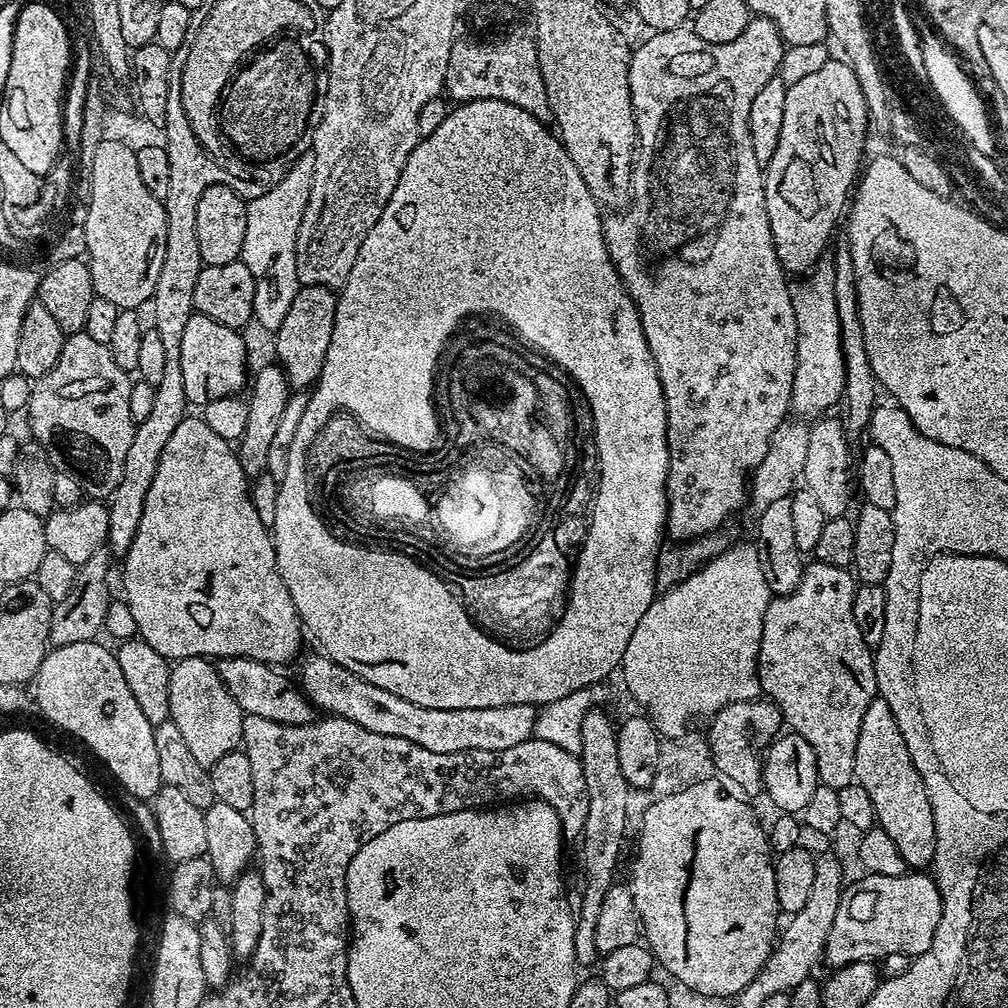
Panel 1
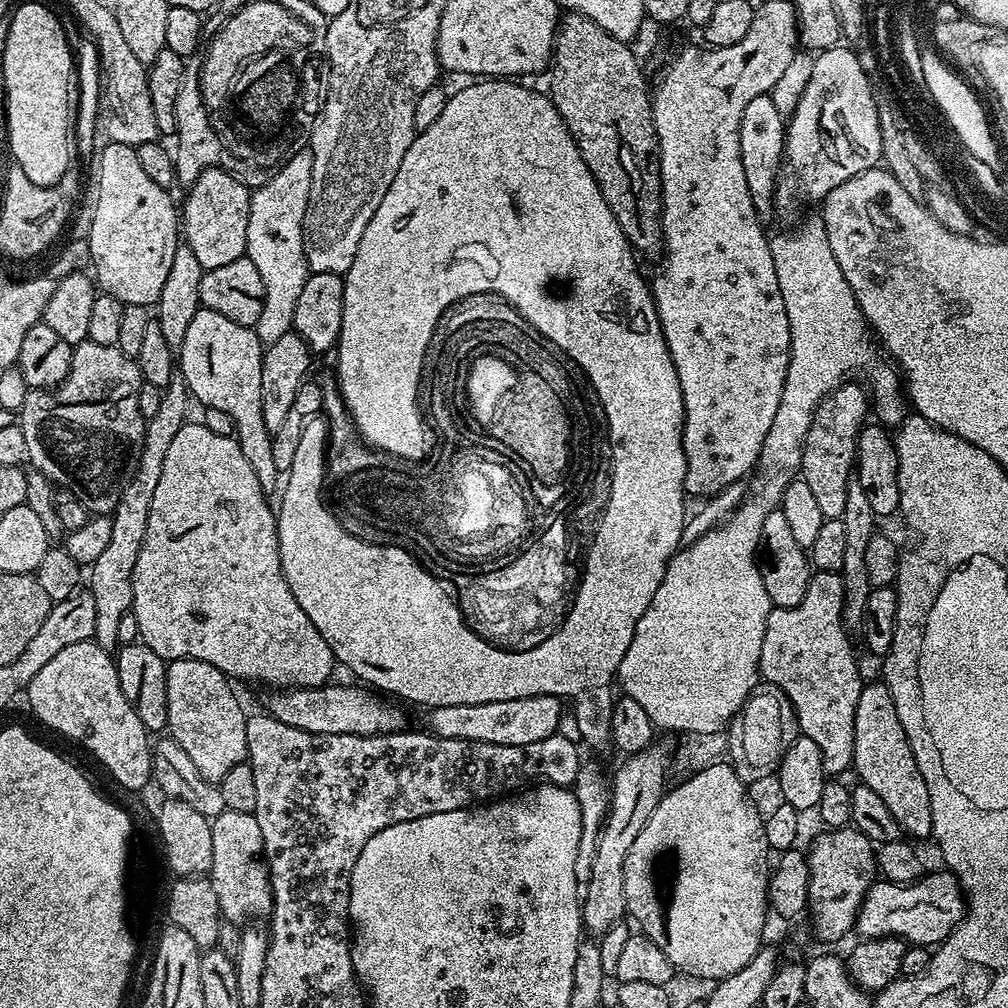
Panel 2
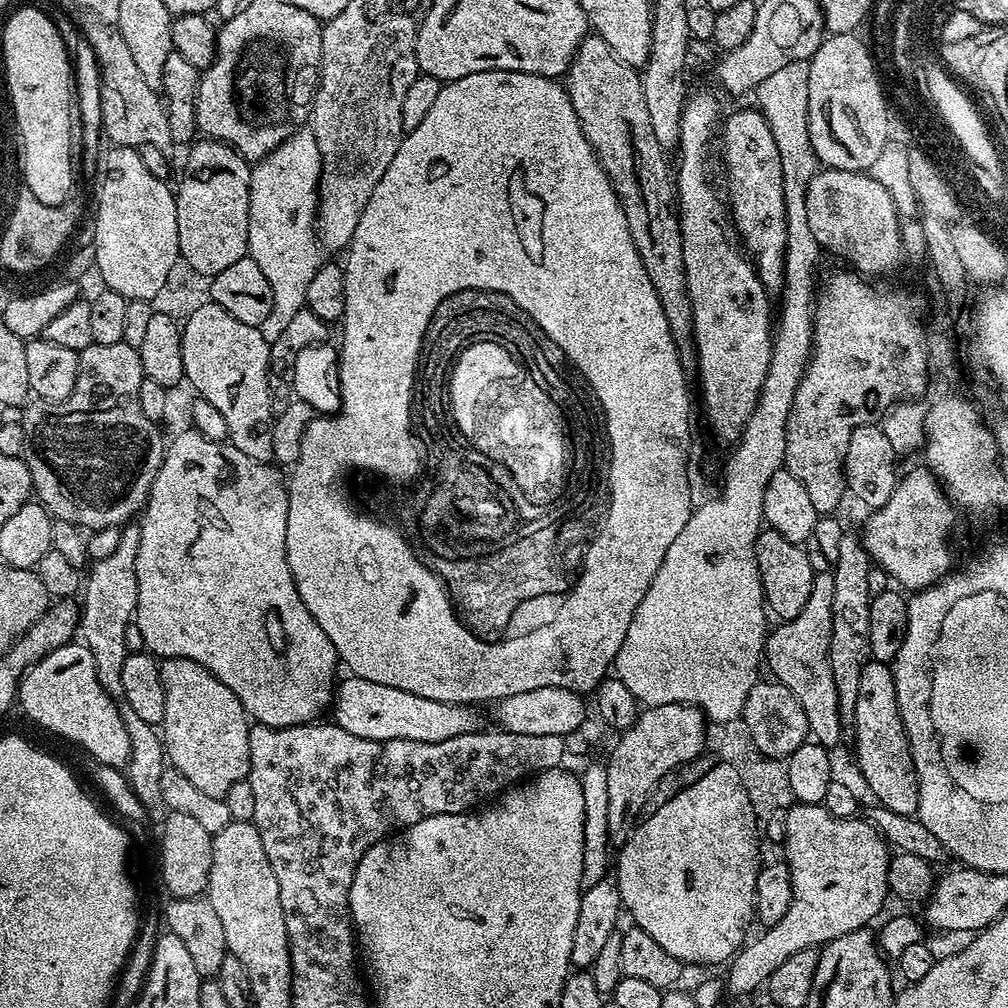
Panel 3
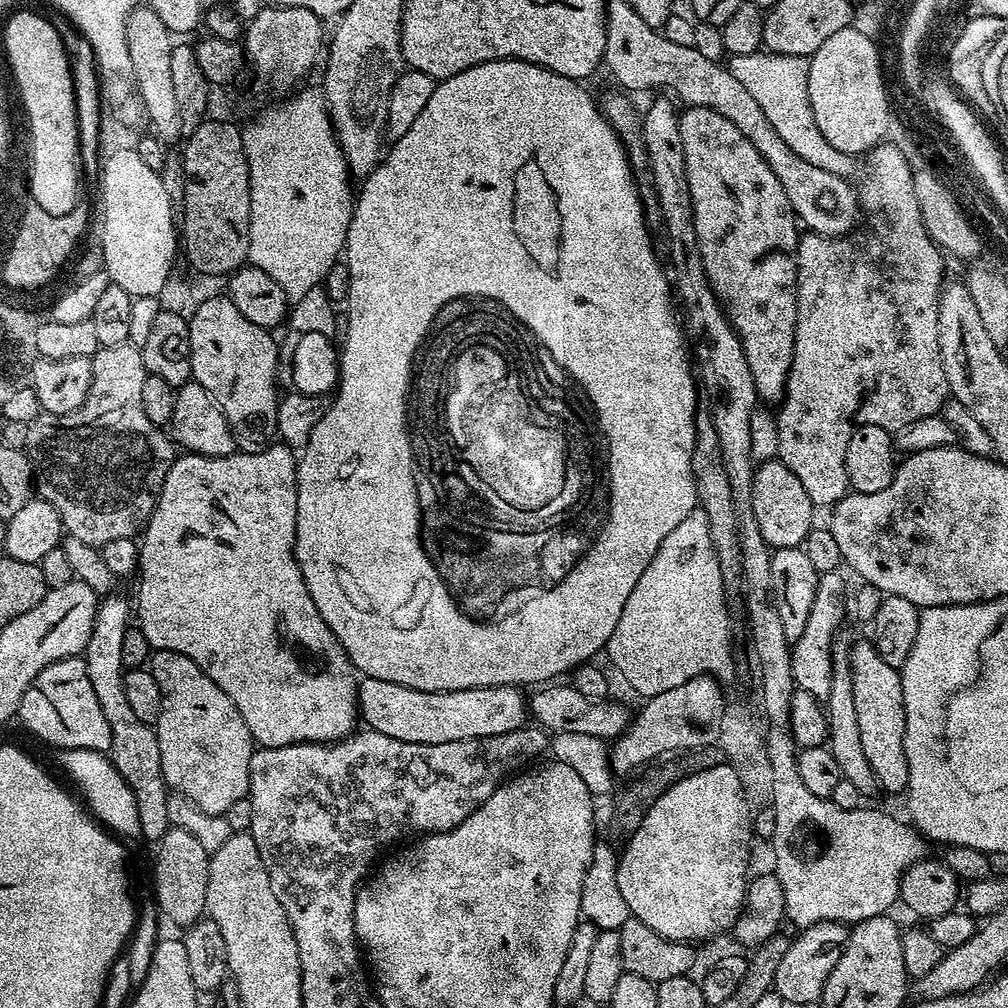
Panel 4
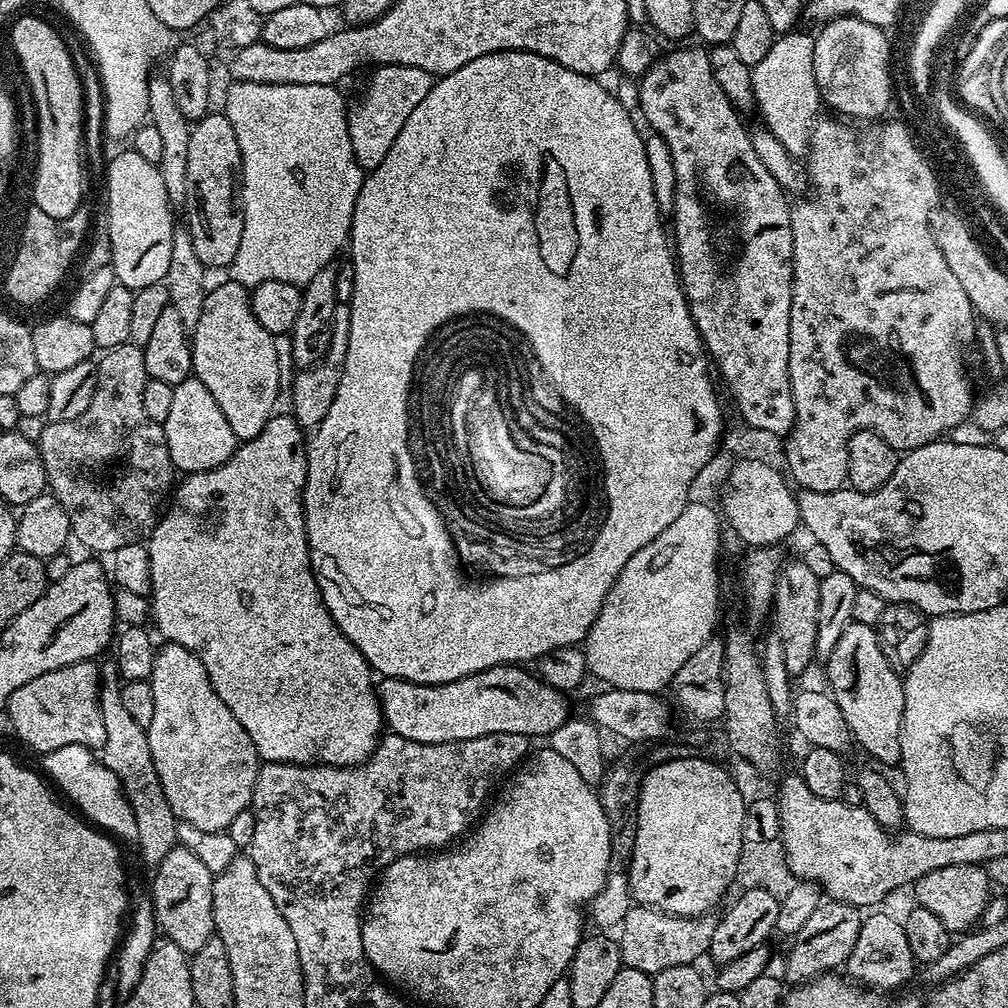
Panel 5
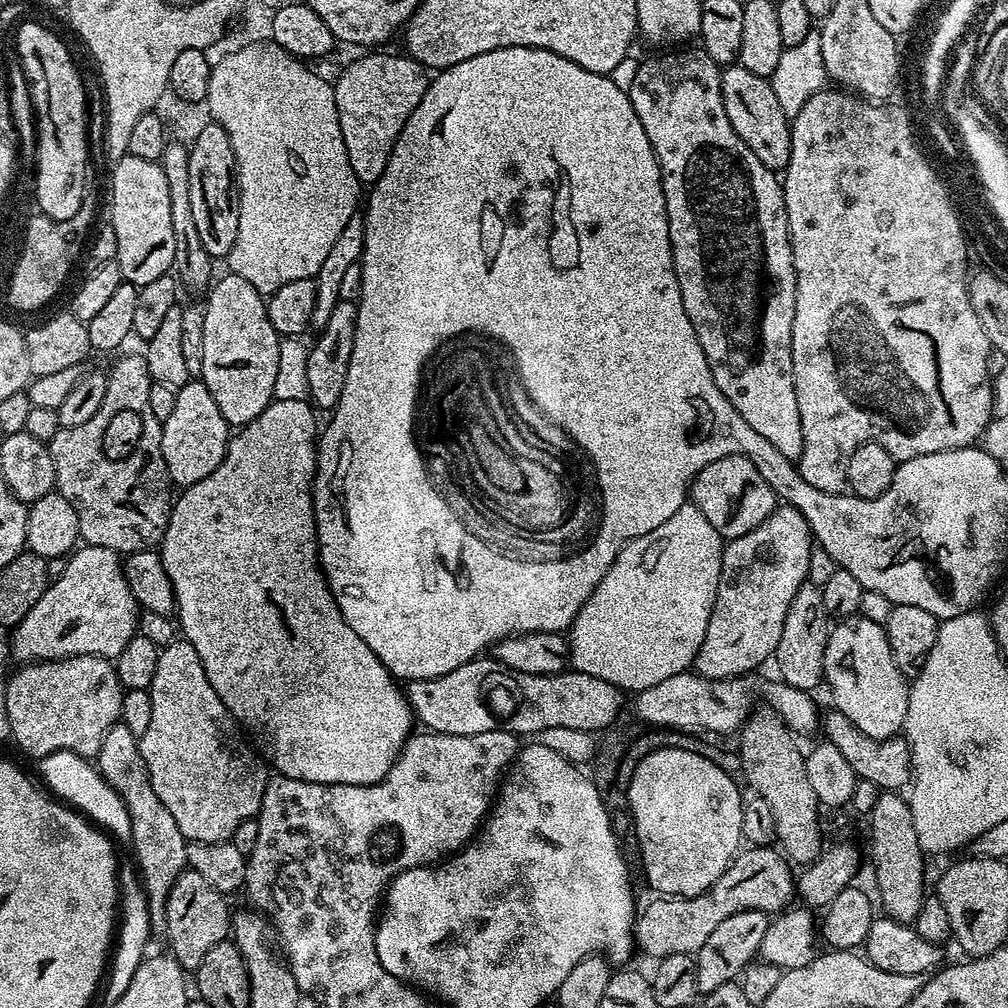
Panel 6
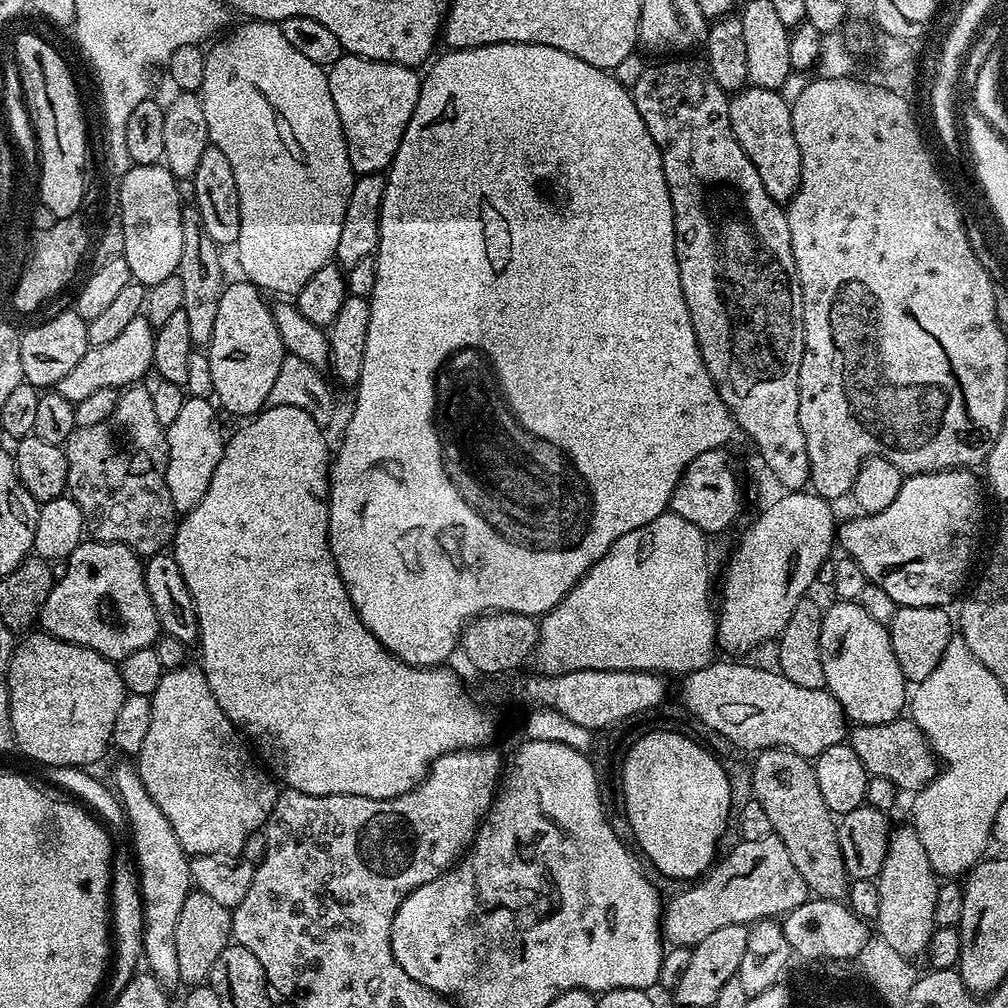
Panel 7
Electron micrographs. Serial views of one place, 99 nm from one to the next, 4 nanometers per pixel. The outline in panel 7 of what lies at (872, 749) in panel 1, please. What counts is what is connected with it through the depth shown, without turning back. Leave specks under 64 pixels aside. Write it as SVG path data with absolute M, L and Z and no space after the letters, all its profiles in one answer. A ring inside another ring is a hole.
M837 599L824 608L822 618L822 671L826 674L824 688L842 706L845 717L853 725L888 724L906 708L906 681L894 658L888 629L874 622L864 607L854 600Z

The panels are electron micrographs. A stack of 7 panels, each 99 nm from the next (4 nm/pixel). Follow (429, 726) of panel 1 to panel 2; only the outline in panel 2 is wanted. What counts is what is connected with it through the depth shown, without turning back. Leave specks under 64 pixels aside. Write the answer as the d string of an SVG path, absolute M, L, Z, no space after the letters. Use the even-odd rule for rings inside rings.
M531 696L514 698L506 702L482 702L462 706L438 706L427 713L431 735L442 740L473 740L474 742L494 742L498 746L530 746L530 742L542 742L542 738L557 735L562 715L561 697Z

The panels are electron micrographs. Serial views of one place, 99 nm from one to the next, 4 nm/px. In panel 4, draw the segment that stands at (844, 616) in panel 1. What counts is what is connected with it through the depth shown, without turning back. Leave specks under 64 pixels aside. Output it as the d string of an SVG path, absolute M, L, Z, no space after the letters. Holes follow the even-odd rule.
M840 570L828 572L817 579L814 606L810 606L806 630L802 630L802 638L792 644L792 673L797 689L821 702L830 694L832 644L841 631L844 611L847 613L850 608L850 587L842 573Z

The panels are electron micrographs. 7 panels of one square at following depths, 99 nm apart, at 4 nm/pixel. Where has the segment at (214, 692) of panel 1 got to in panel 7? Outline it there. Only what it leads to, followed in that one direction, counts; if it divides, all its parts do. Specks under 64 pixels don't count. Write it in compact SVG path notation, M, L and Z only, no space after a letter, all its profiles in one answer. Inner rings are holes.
M185 666L165 671L158 682L158 690L154 690L150 699L150 730L138 757L142 786L146 786L150 798L158 804L158 810L166 814L166 822L174 826L174 834L178 834L178 842L182 842L189 857L219 852L231 856L243 853L246 838L261 831L268 821L270 810L274 810L277 781L261 767L245 737L232 720L226 718L222 706L218 706L218 698L214 698L214 690L210 690L199 667Z

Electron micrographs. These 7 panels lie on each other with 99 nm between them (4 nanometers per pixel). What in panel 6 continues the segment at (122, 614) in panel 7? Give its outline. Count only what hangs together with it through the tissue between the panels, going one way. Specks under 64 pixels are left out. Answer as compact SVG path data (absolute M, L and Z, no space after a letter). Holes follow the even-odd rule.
M84 544L67 557L62 578L51 581L38 602L10 632L10 656L16 662L65 660L71 656L114 658L138 634L138 605L114 550Z

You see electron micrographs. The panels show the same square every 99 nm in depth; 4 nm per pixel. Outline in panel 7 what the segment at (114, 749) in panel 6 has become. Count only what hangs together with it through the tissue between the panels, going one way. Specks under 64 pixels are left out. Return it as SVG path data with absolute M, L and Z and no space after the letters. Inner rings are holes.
M124 762L112 772L115 793L126 817L126 827L132 831L131 851L134 853L136 871L139 873L142 906L144 907L144 933L142 934L143 963L165 989L172 990L180 984L178 974L178 950L174 946L174 934L178 930L178 918L182 914L182 902L194 885L190 874L190 859L184 851L174 826L166 822L166 814L158 810L158 804L150 798L146 786L142 786L140 769L135 763Z

